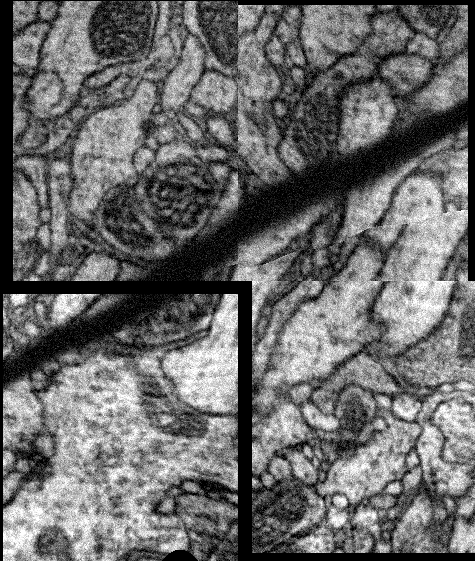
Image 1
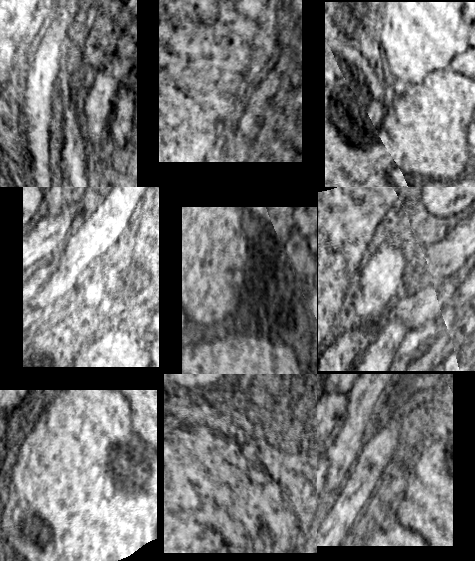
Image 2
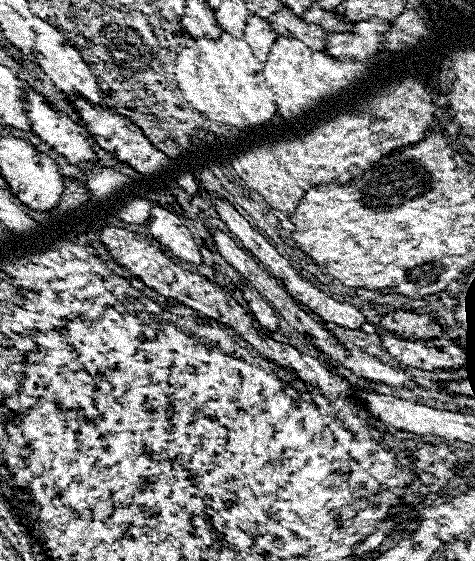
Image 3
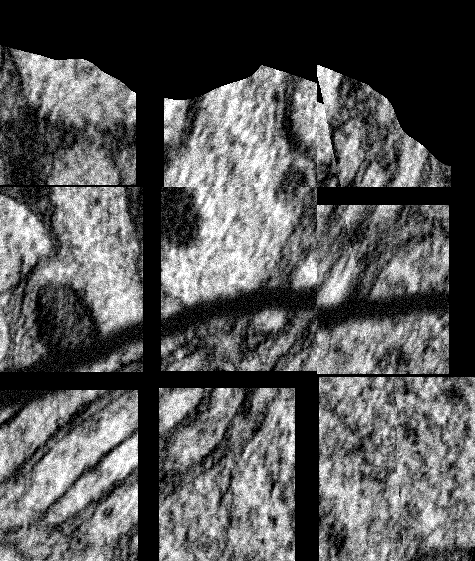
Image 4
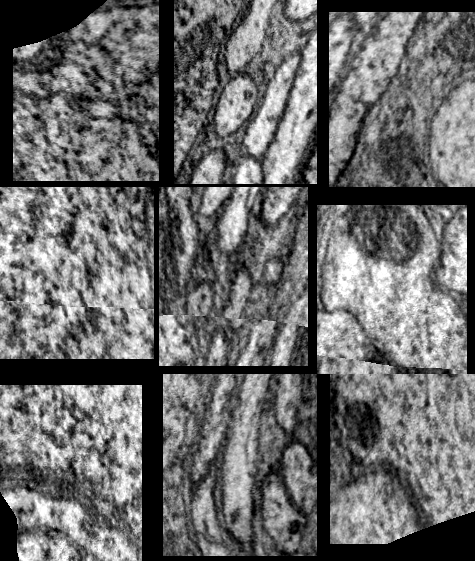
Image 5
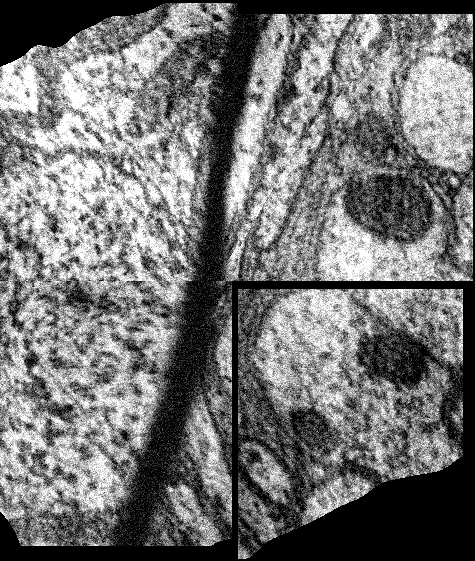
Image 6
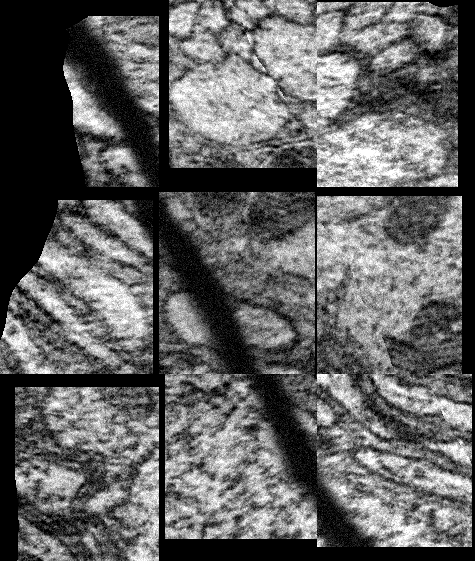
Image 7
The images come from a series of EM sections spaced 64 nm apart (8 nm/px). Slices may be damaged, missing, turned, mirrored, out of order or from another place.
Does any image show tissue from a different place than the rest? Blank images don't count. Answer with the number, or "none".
1

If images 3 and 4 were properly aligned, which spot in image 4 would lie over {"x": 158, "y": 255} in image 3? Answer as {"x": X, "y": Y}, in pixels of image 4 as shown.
{"x": 190, "y": 430}

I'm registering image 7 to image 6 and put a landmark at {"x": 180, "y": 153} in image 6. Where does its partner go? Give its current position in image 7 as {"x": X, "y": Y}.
{"x": 172, "y": 368}

